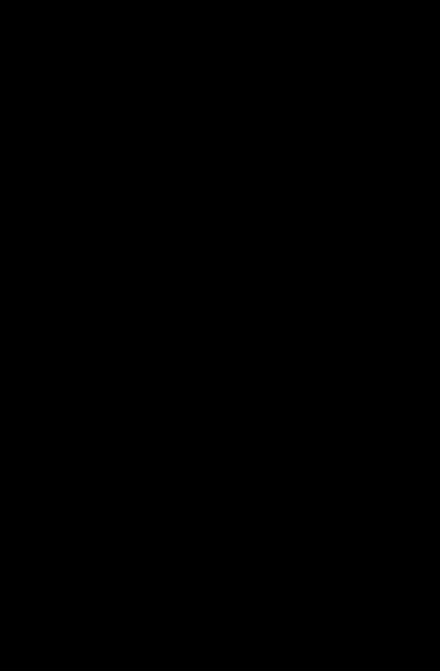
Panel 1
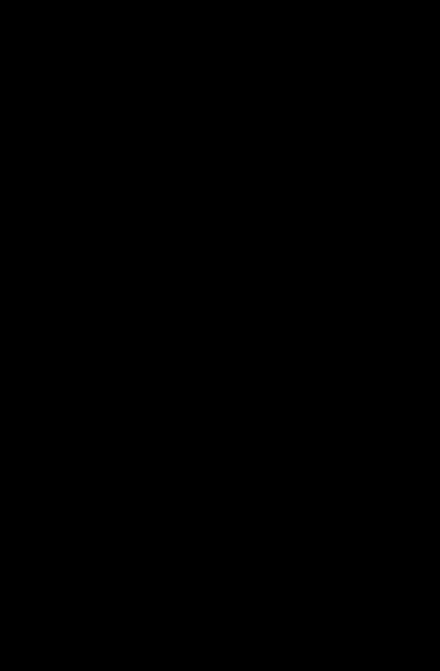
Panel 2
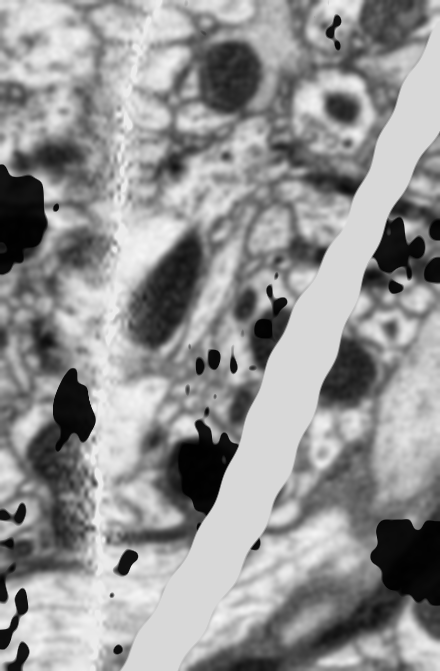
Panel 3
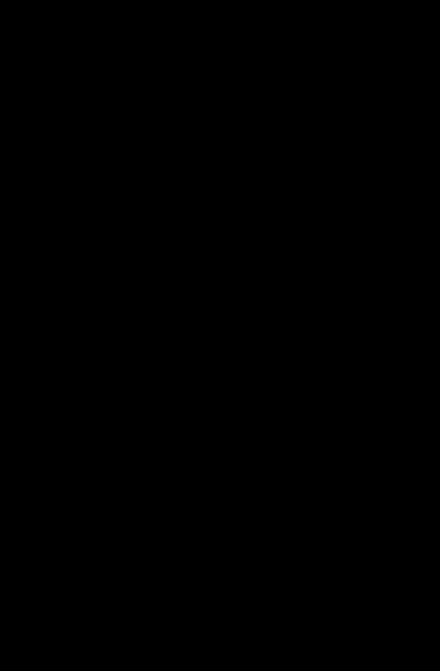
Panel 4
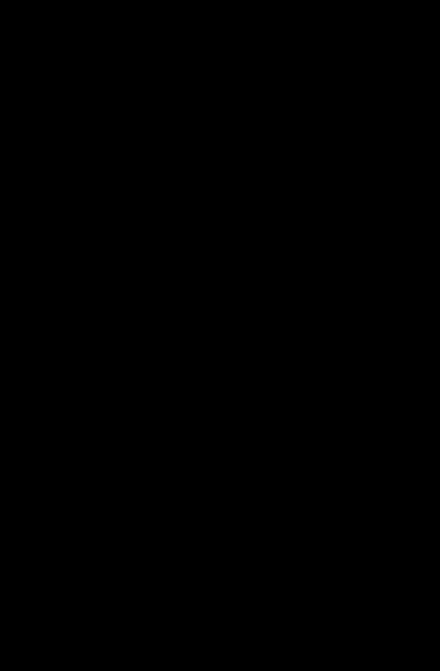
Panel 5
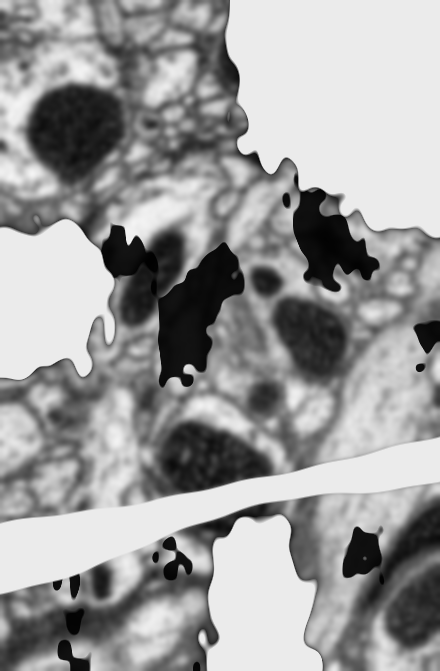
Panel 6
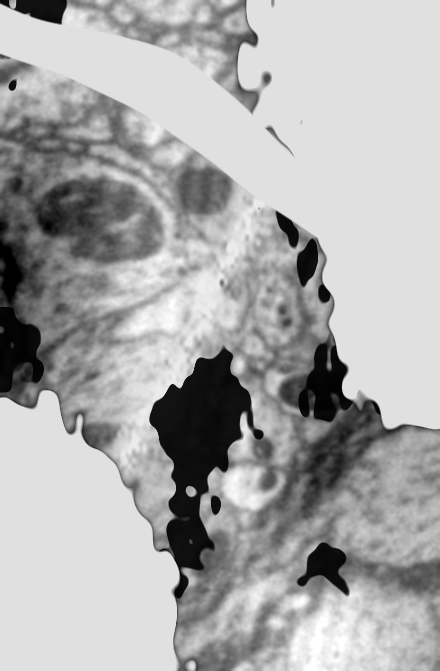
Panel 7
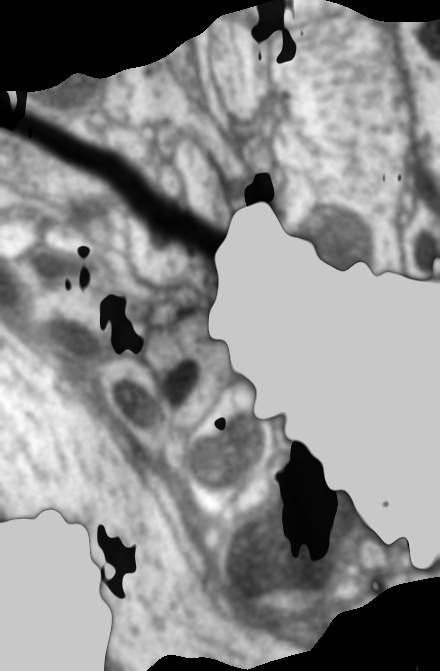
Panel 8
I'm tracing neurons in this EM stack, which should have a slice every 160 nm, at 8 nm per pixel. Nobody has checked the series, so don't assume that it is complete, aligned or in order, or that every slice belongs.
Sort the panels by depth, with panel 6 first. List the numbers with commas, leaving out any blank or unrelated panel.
6, 3, 8, 7

